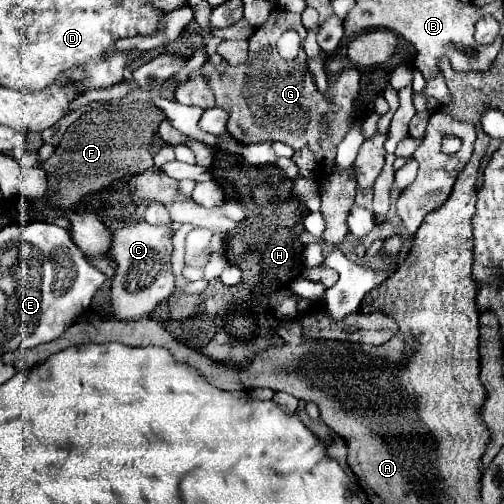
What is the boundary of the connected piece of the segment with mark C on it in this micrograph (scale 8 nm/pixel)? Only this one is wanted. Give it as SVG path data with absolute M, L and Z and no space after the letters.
M147 222L117 226L113 230L113 244L109 258L117 264L117 274L111 286L111 304L115 316L121 320L139 320L143 314L153 312L161 300L165 300L173 290L171 272L171 238L167 236L171 226L153 226Z

